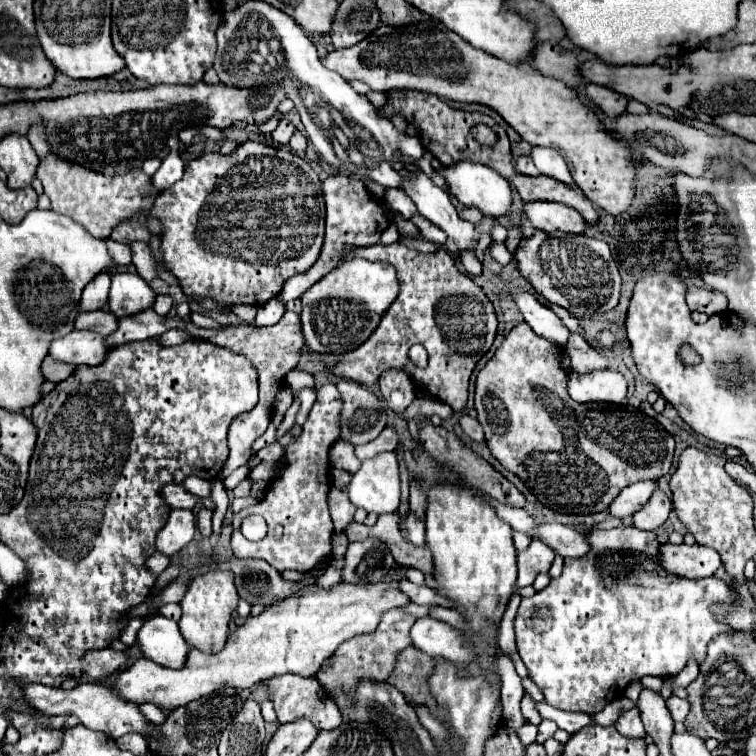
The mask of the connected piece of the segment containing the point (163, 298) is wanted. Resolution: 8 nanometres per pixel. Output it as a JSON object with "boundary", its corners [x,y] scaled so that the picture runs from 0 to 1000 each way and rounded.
{"boundary":[[[209,390],[201,409],[204,409],[209,417],[222,417],[222,411],[228,409],[228,403],[230,403],[230,398],[228,398],[225,390]]]}

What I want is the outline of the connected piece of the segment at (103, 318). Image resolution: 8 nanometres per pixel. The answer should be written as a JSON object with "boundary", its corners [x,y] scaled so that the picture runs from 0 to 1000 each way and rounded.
{"boundary":[[[122,411],[122,414],[106,414],[101,419],[98,427],[101,435],[116,435],[116,438],[127,438],[132,443],[146,443],[151,435],[156,435],[156,419],[151,414],[143,411]]]}

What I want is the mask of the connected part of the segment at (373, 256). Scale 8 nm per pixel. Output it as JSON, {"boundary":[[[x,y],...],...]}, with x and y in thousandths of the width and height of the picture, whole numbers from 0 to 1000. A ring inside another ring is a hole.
{"boundary":[[[532,313],[519,324],[463,329],[458,343],[463,340],[516,348],[526,361],[529,390],[481,456],[452,470],[423,470],[426,478],[444,499],[466,501],[484,512],[495,509],[503,493],[516,485],[534,488],[563,520],[593,533],[601,544],[611,544],[619,530],[622,496],[659,440],[659,422],[648,396],[624,369],[603,356],[601,343],[587,327],[556,313]],[[550,454],[566,464],[569,480],[563,488],[553,488],[540,472],[540,462]]]}

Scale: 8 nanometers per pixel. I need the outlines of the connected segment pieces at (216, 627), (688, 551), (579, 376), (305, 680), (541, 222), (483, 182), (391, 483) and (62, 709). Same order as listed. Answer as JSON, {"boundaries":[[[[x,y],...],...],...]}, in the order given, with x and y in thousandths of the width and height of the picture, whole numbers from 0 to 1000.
{"boundaries":[[[[275,755],[270,761],[262,761],[259,766],[251,769],[251,776],[238,800],[241,800],[241,819],[235,827],[246,851],[270,864],[294,861],[294,853],[299,853],[302,845],[302,827],[307,811],[315,803],[310,761],[304,755]]],[[[873,721],[873,750],[881,758],[907,763],[907,766],[931,766],[942,763],[944,755],[955,747],[950,731],[929,721]]],[[[754,491],[751,496],[751,522],[762,533],[783,530],[823,533],[828,517],[831,517],[828,501],[817,491],[780,491],[780,493]]],[[[389,890],[365,893],[357,898],[354,917],[357,917],[357,925],[362,930],[370,956],[389,956],[389,951],[399,951],[399,946],[405,946],[410,951],[410,956],[415,956],[415,962],[421,962],[423,967],[444,964],[452,956],[450,938],[442,930],[437,930],[434,922],[429,922],[429,914],[415,894],[399,896],[399,893],[389,893]]],[[[712,266],[712,269],[693,269],[693,282],[704,292],[709,303],[717,303],[722,308],[728,306],[746,306],[746,308],[759,308],[767,311],[775,306],[775,292],[765,279],[728,269],[728,266]]],[[[577,209],[571,212],[571,221],[577,229],[582,229],[587,237],[590,237],[590,245],[593,245],[593,253],[611,269],[611,271],[619,271],[619,274],[630,274],[635,276],[643,287],[651,287],[651,290],[659,290],[659,287],[669,287],[675,284],[675,271],[677,271],[677,253],[675,253],[675,245],[672,239],[653,229],[648,221],[638,218],[638,216],[627,216],[627,213],[606,213],[606,216],[598,216],[595,221],[586,221]]],[[[524,599],[484,607],[458,644],[463,663],[487,679],[521,679],[529,668],[529,628]]],[[[42,903],[42,906],[32,909],[32,922],[40,933],[50,935],[50,940],[61,940],[63,946],[98,943],[116,964],[135,967],[148,978],[156,978],[167,970],[185,970],[185,972],[206,970],[204,959],[190,951],[190,946],[183,940],[183,935],[177,935],[177,930],[167,930],[167,925],[156,925],[156,919],[151,919],[151,914],[146,914],[143,906],[108,903],[95,914],[85,914],[85,911],[69,911],[69,909]]]]}

